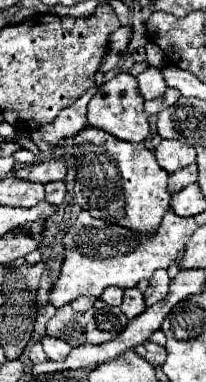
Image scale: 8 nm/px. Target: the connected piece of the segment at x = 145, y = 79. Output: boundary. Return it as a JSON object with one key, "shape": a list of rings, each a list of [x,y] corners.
{"shape":[[[147,67],[143,73],[139,73],[137,83],[139,83],[139,95],[147,101],[155,99],[155,97],[161,97],[167,89],[167,85],[163,81],[163,75],[157,67]]]}

